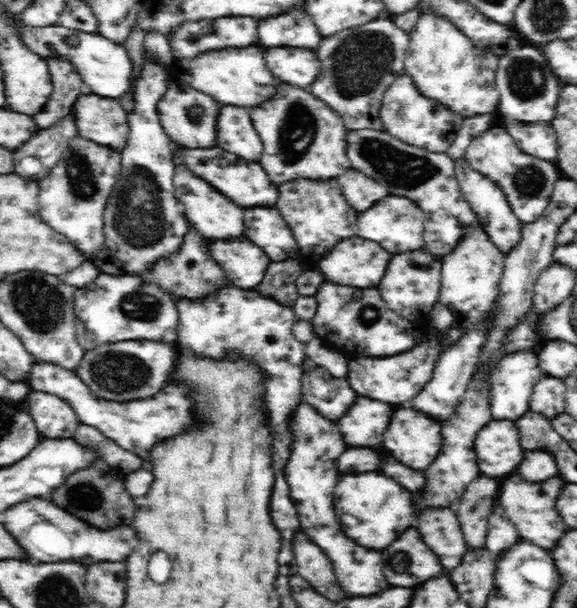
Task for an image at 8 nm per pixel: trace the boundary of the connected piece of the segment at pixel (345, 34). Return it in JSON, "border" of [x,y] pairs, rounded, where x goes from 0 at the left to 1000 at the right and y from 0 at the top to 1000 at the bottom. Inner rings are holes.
{"border":[[[666,26],[563,61],[556,69],[560,72],[546,89],[553,92],[560,112],[549,135],[539,138],[539,155],[588,184],[601,211],[660,211],[657,194],[640,194],[640,164],[660,171],[671,141],[692,128],[712,69],[712,54],[690,46],[678,30]]]}

